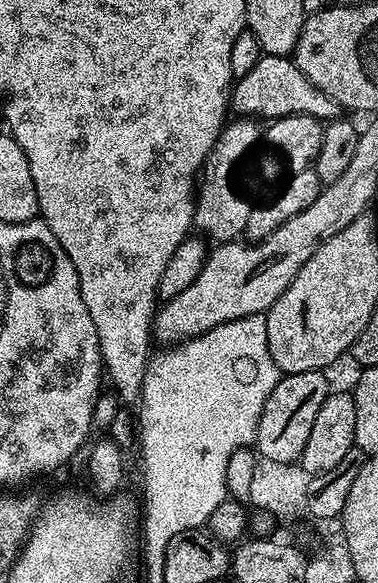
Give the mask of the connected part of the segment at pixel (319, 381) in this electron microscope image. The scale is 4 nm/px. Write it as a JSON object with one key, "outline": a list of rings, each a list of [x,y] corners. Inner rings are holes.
{"outline":[[[319,369],[281,376],[280,382],[266,399],[258,423],[254,445],[261,458],[288,465],[299,462],[306,447],[306,439],[310,439],[314,419],[318,416],[322,403],[326,403],[330,392],[330,386],[324,376]]]}

